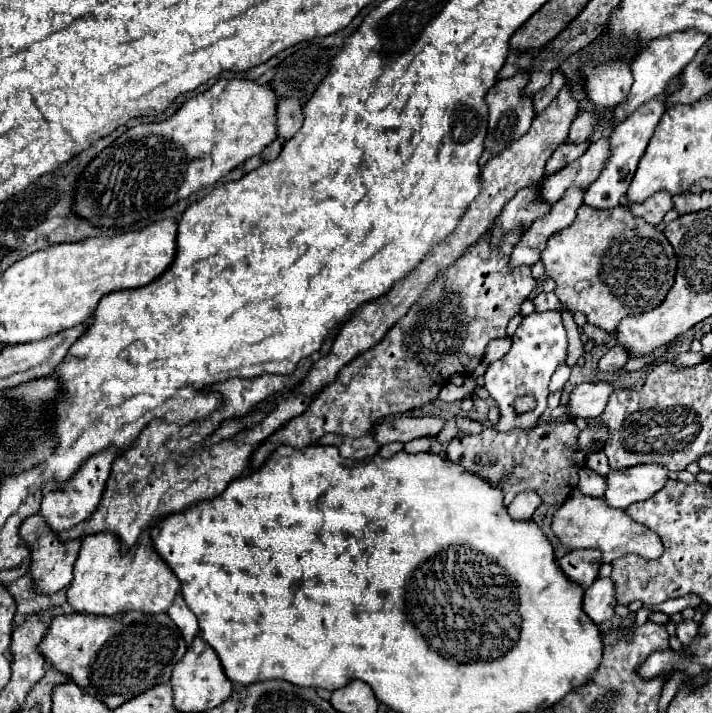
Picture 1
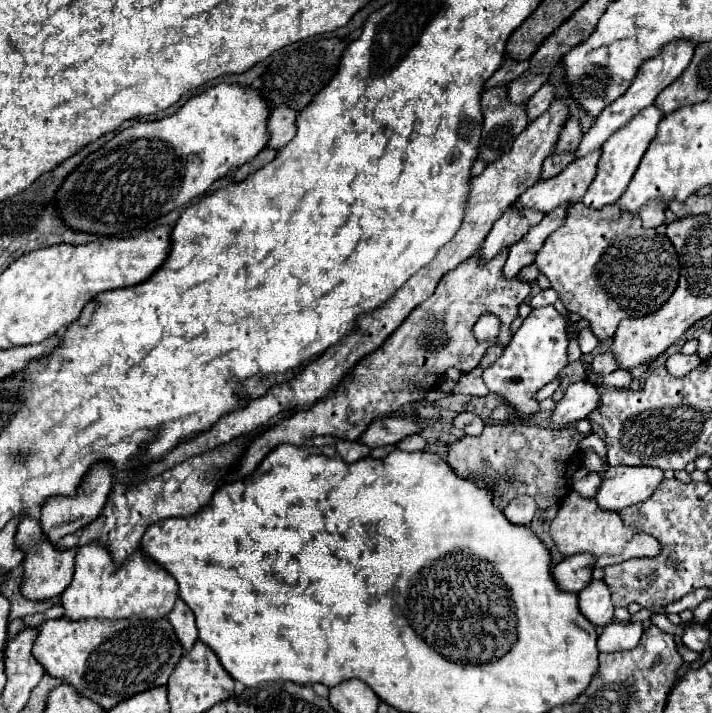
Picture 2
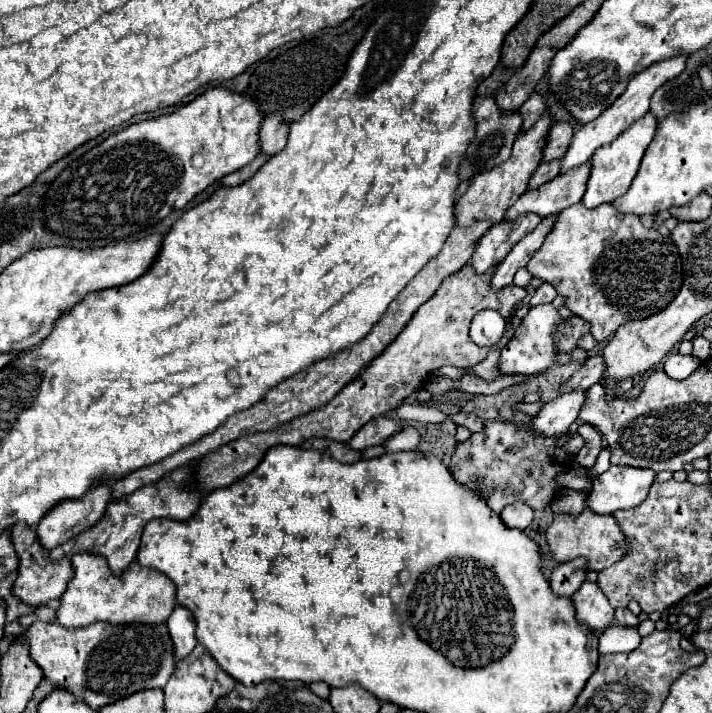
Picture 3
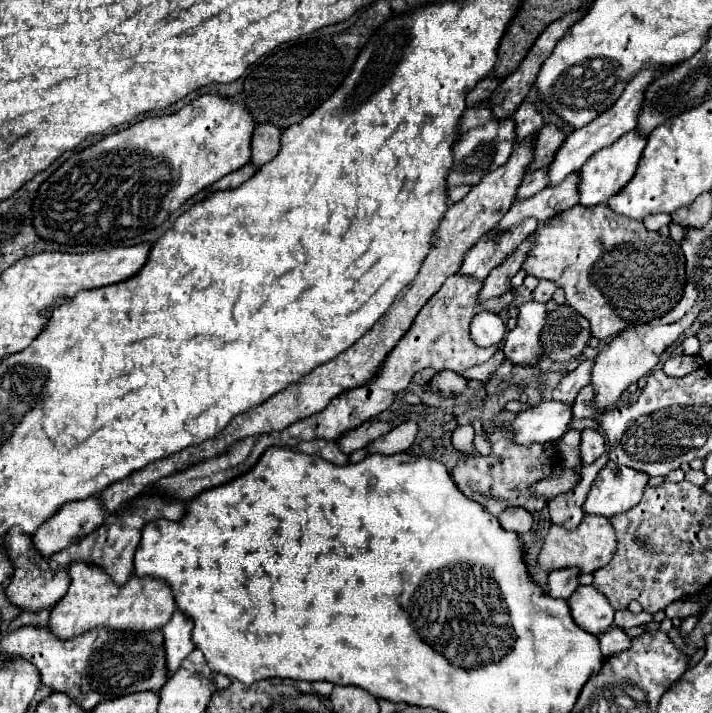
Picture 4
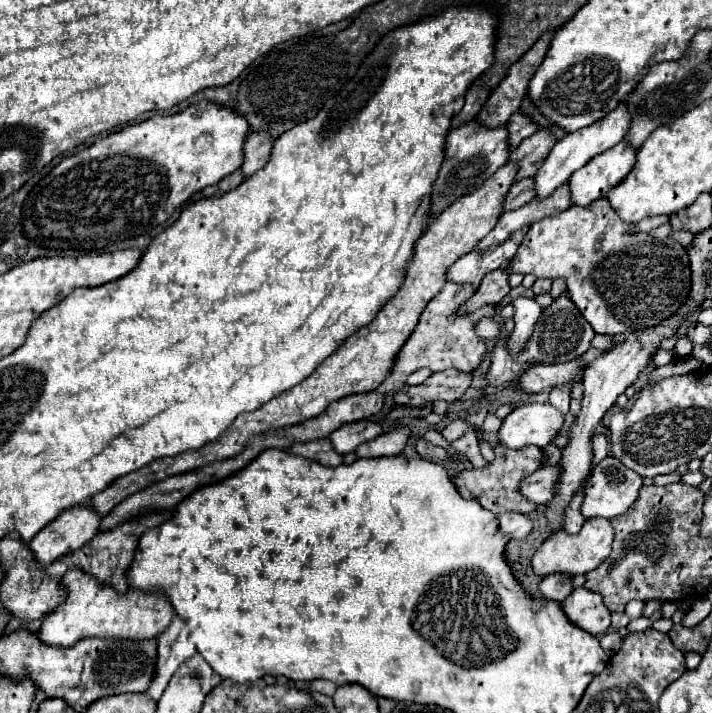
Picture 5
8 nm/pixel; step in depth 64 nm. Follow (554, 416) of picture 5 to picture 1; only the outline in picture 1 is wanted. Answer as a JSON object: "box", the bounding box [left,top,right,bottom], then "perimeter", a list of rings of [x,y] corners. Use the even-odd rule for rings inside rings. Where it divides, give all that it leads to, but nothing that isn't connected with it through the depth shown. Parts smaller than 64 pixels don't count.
{"box":[568,380,614,420],"perimeter":[[[604,380],[604,382],[584,382],[580,386],[574,388],[574,392],[570,394],[570,402],[568,402],[568,416],[576,418],[582,416],[586,420],[596,418],[604,412],[610,394],[614,392],[614,380]]]}

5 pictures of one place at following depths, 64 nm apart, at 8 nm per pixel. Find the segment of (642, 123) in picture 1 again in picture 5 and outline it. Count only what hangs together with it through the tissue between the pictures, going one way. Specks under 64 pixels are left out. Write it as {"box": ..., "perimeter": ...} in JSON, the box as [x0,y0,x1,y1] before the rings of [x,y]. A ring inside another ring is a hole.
{"box":[570,140,636,206],"perimeter":[[[620,140],[616,146],[608,148],[606,152],[602,152],[600,156],[592,158],[592,164],[586,164],[584,168],[580,168],[580,172],[576,172],[570,180],[570,190],[572,190],[572,200],[578,206],[588,206],[590,202],[604,198],[608,194],[608,190],[612,190],[612,186],[618,186],[634,168],[636,164],[636,148],[630,148],[632,144],[628,144],[628,140]]]}

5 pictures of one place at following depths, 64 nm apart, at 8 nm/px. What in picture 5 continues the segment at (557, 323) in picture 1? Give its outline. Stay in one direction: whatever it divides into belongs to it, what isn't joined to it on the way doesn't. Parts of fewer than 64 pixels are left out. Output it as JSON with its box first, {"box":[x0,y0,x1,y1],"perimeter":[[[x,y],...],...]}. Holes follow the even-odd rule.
{"box":[508,298,542,352],"perimeter":[[[516,298],[512,300],[514,306],[514,330],[510,332],[510,342],[508,342],[508,350],[522,352],[522,348],[526,348],[534,326],[542,314],[542,308],[538,306],[538,302],[534,298]]]}

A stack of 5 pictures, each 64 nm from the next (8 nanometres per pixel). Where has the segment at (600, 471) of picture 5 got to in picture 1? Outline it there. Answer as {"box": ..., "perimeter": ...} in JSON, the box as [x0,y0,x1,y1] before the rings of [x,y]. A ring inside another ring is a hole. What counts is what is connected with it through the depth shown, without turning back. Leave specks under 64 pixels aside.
{"box":[604,464,668,508],"perimeter":[[[640,464],[622,470],[610,470],[604,500],[614,508],[628,508],[634,502],[648,500],[668,482],[668,468],[662,464]]]}

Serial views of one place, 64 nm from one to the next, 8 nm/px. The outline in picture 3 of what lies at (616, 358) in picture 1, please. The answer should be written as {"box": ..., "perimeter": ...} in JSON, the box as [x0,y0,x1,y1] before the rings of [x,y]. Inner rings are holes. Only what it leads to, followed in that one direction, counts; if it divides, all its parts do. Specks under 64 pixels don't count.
{"box":[560,356,604,394],"perimeter":[[[592,356],[584,362],[584,366],[562,386],[560,394],[566,394],[572,388],[590,388],[592,384],[600,382],[604,376],[604,358],[602,356]]]}

